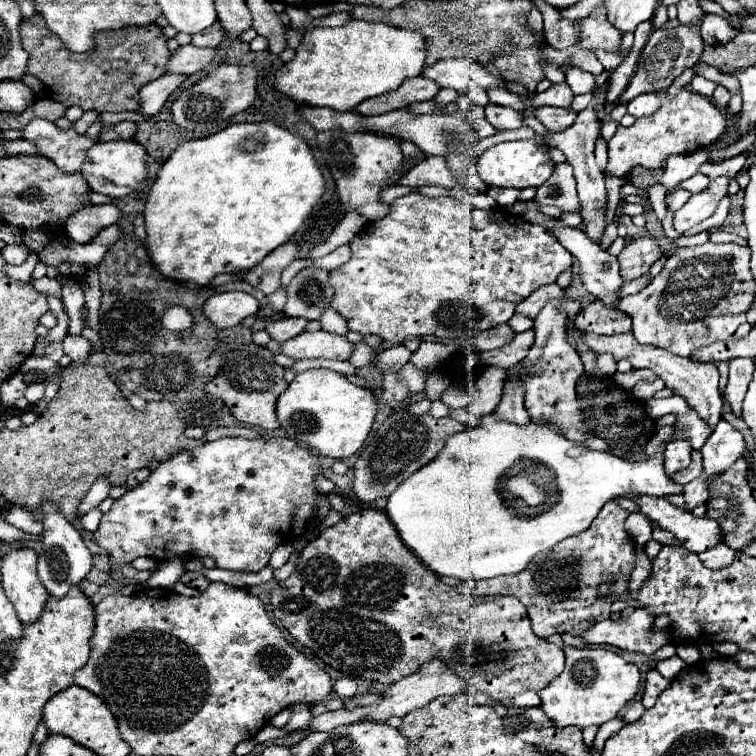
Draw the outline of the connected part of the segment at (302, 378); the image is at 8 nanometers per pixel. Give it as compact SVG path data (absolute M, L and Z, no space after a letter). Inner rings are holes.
M306 370L296 374L276 404L282 430L288 438L308 444L322 456L350 458L368 438L376 418L376 398L370 390L352 384L332 370Z

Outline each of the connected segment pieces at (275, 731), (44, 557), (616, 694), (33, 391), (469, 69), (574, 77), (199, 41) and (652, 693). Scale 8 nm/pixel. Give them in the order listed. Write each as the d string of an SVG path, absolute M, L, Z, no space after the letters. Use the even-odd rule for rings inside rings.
M266 726L260 730L260 734L256 736L258 742L268 742L268 740L276 740L276 738L282 738L282 736L288 736L290 732L286 730L286 726L282 728L274 728L274 726Z
M44 502L42 512L44 512L44 520L42 520L42 524L44 524L44 534L42 534L44 550L38 558L38 576L50 596L64 598L68 594L70 586L80 584L86 578L86 574L90 572L92 554L86 548L80 532L62 514L58 514L56 508L52 508L52 502Z
M560 640L560 646L566 652L566 668L556 680L552 680L544 690L540 690L540 700L542 700L540 708L554 722L556 728L576 726L576 728L584 730L586 726L592 726L592 724L602 726L604 722L616 718L618 712L630 700L634 700L634 696L640 690L640 672L638 672L638 668L634 664L628 664L620 654L616 654L612 650L606 650L606 648L584 648L584 650L578 650L578 648L564 646L562 640Z
M32 382L28 388L26 388L26 398L30 404L38 402L42 396L44 396L44 382Z
M470 58L438 60L436 64L426 66L422 70L422 76L438 82L440 88L454 88L454 90L458 90L458 94L466 94L466 90L472 84L480 84L486 90L492 84L498 84L498 86L506 88L506 82L500 82L494 76L490 76L484 70L484 66L480 66L478 62L472 62Z
M570 68L566 72L566 84L572 88L574 94L586 94L586 92L594 92L596 82L594 76L590 72L584 72L580 68Z
M214 22L208 30L194 34L192 44L196 44L196 46L214 46L216 48L224 42L224 38L226 38L226 30L222 28L220 22Z
M650 670L648 676L646 676L646 688L644 688L644 694L642 694L642 704L644 708L652 708L656 698L660 696L660 692L668 686L670 682L658 672L658 670Z

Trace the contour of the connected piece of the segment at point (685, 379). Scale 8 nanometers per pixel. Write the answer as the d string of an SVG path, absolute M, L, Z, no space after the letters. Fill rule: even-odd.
M580 332L582 340L590 346L590 350L594 350L596 354L604 354L604 352L612 352L616 358L628 358L632 362L634 368L650 368L654 370L668 388L676 390L676 394L684 396L684 400L698 412L698 416L714 430L714 426L720 422L720 412L722 412L722 396L718 392L718 368L714 364L694 364L690 358L676 358L674 354L668 352L660 352L658 348L652 346L642 346L636 342L636 338L632 334L620 334L620 336L596 336L596 334L588 334L588 332Z

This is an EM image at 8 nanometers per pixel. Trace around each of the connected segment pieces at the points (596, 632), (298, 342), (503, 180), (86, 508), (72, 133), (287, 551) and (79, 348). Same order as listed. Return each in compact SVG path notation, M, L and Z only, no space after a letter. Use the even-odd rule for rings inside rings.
M636 608L630 616L622 620L598 622L592 630L582 634L588 644L608 644L626 652L642 652L650 656L672 640L668 630L652 630L654 616L642 608Z
M302 332L282 344L282 352L302 360L302 358L330 358L330 360L348 360L354 352L354 344L346 336L332 332Z
M516 140L516 142L502 142L488 148L478 158L478 172L480 178L490 186L508 186L508 188L538 188L542 186L554 172L554 162L550 158L550 148L546 144L538 144L536 140Z
M98 478L98 480L94 482L94 486L88 490L88 494L82 498L76 516L80 518L80 516L84 516L86 512L90 512L92 508L98 508L98 504L108 496L108 492L110 492L110 484L106 482L106 478Z
M32 120L24 130L22 138L30 140L38 154L50 158L60 170L74 174L82 170L86 150L96 142L86 134L78 134L74 128L62 130L48 120Z
M282 544L282 546L278 546L274 552L272 552L272 558L270 558L270 566L276 570L276 568L280 568L280 566L284 566L286 562L288 562L288 558L290 558L290 554L294 552L294 548L292 548L292 544Z
M66 336L62 340L62 348L64 348L64 354L72 358L72 362L88 362L90 354L94 352L92 342L84 336Z

